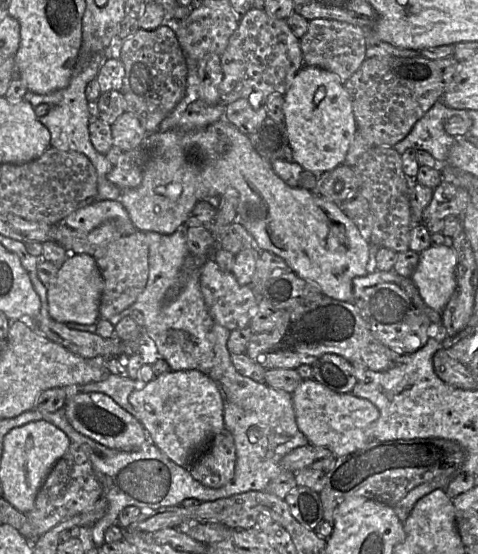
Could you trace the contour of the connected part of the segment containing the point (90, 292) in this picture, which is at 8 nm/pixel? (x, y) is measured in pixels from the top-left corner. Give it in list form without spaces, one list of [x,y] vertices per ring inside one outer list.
[[[70,254],[47,288],[48,312],[51,319],[59,323],[96,324],[100,319],[103,289],[104,282],[94,256]]]

